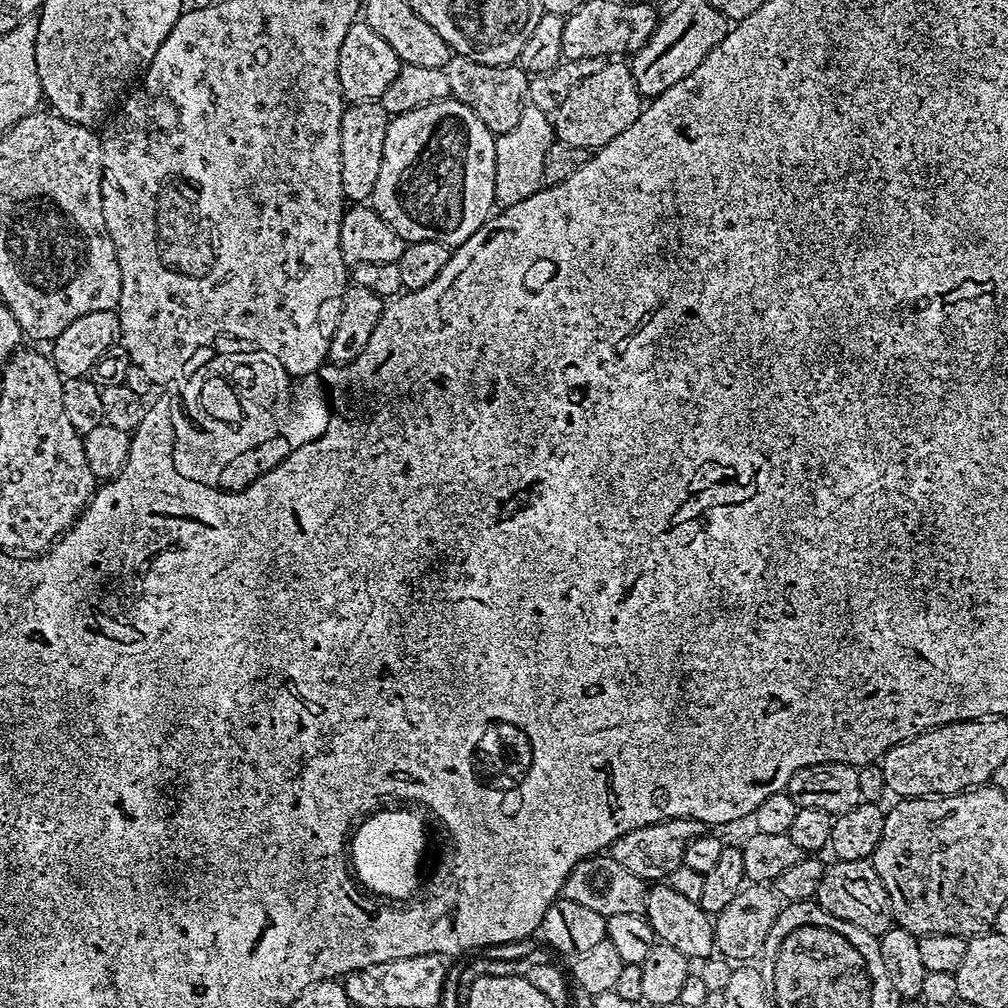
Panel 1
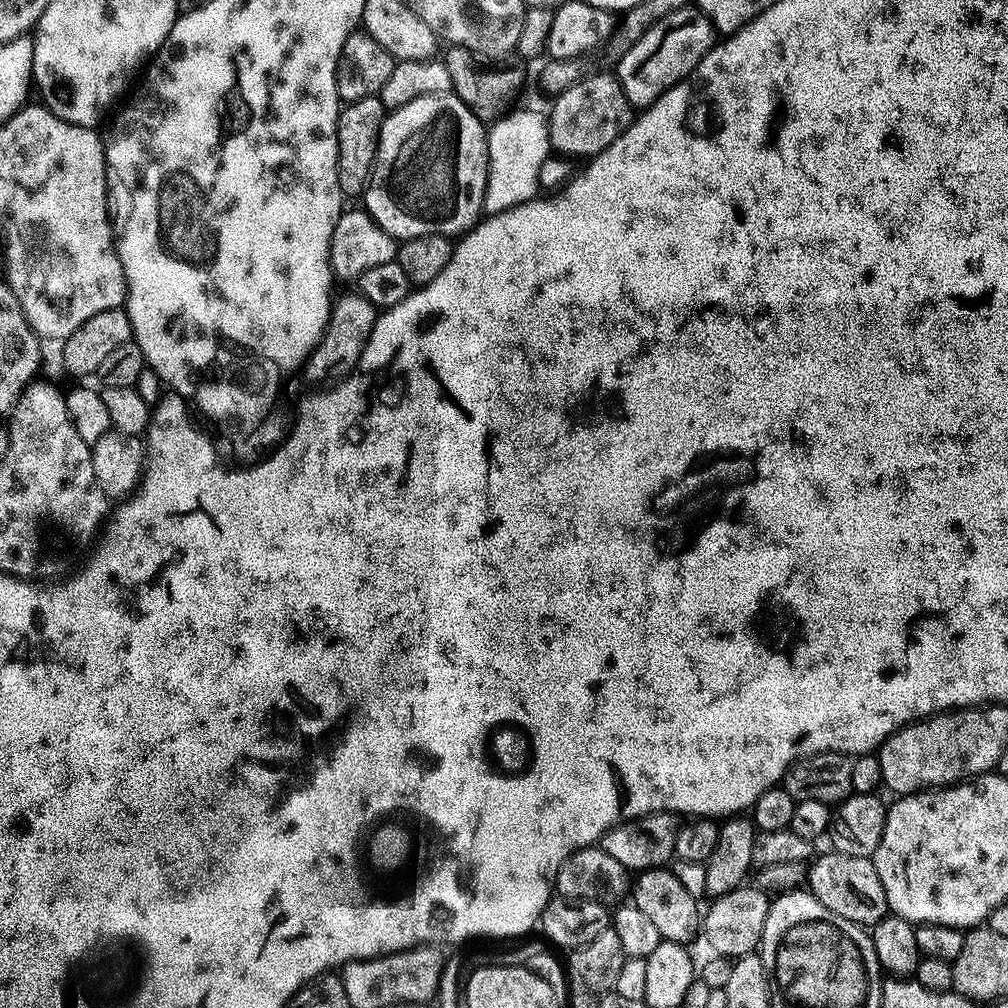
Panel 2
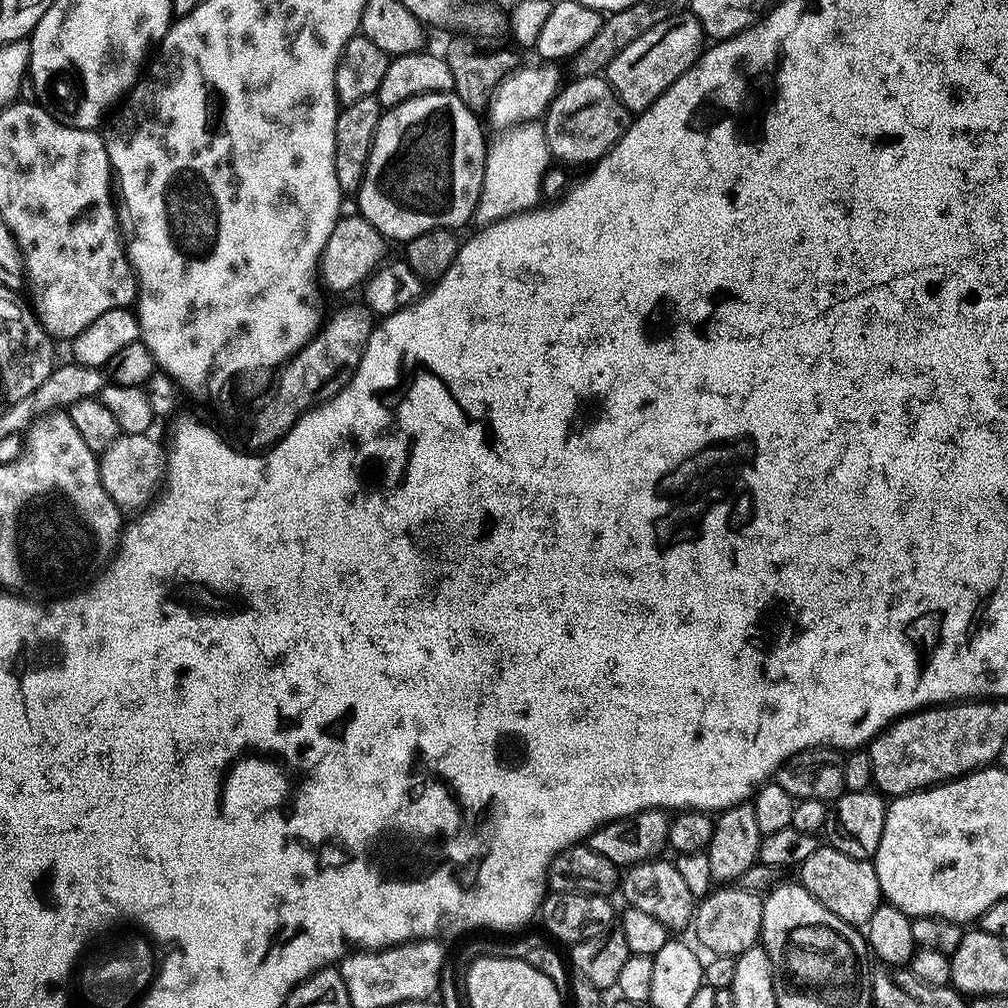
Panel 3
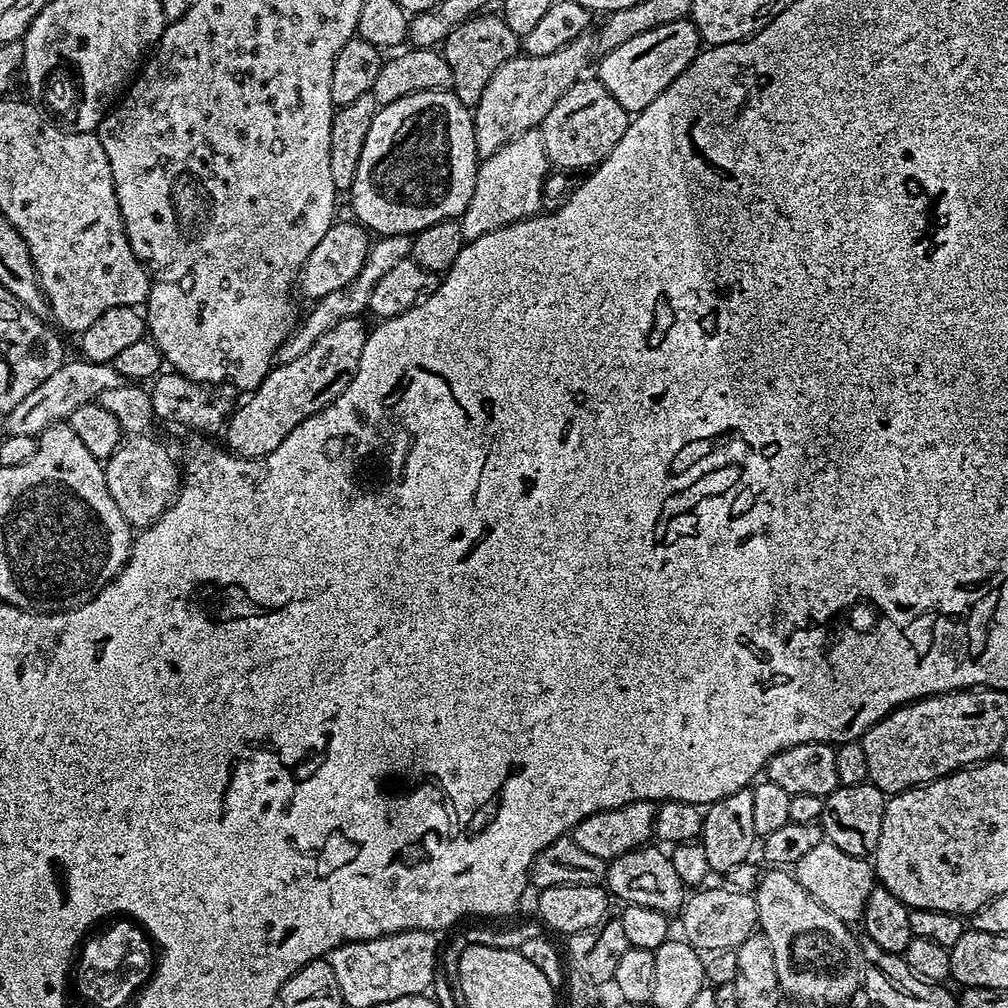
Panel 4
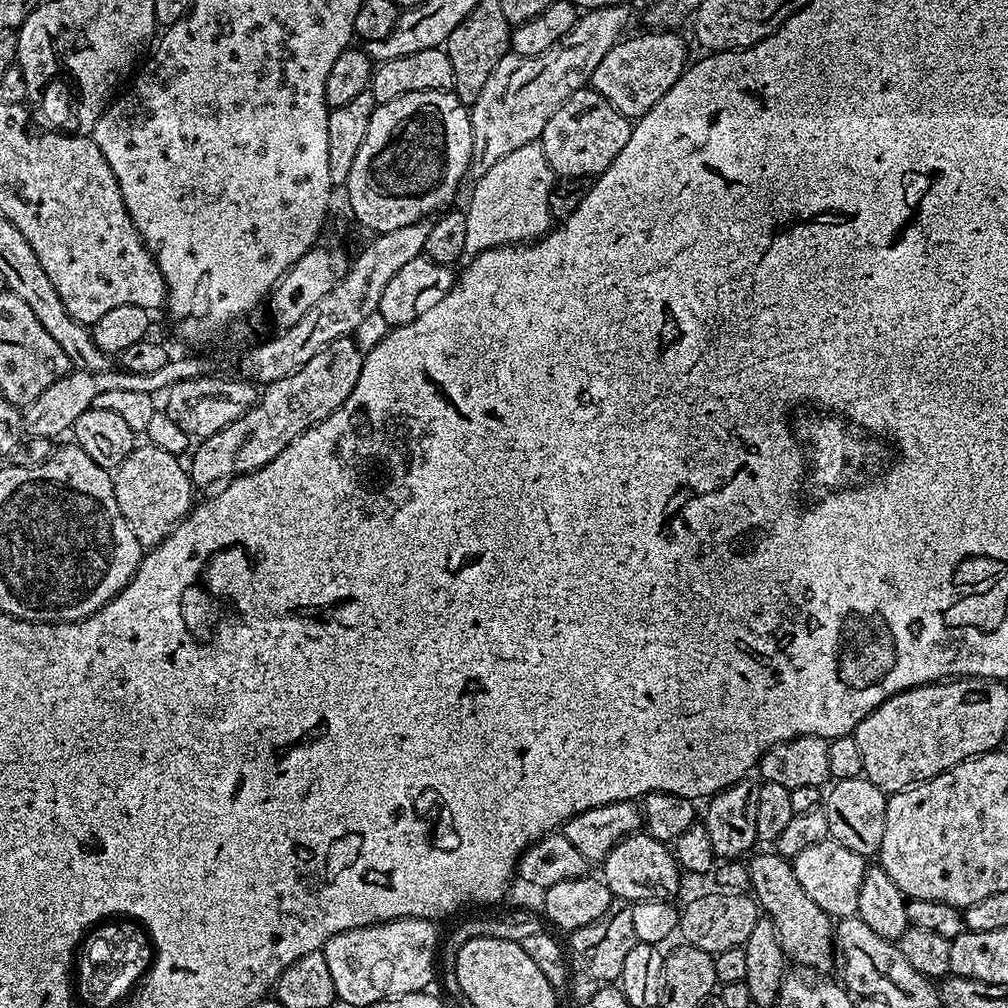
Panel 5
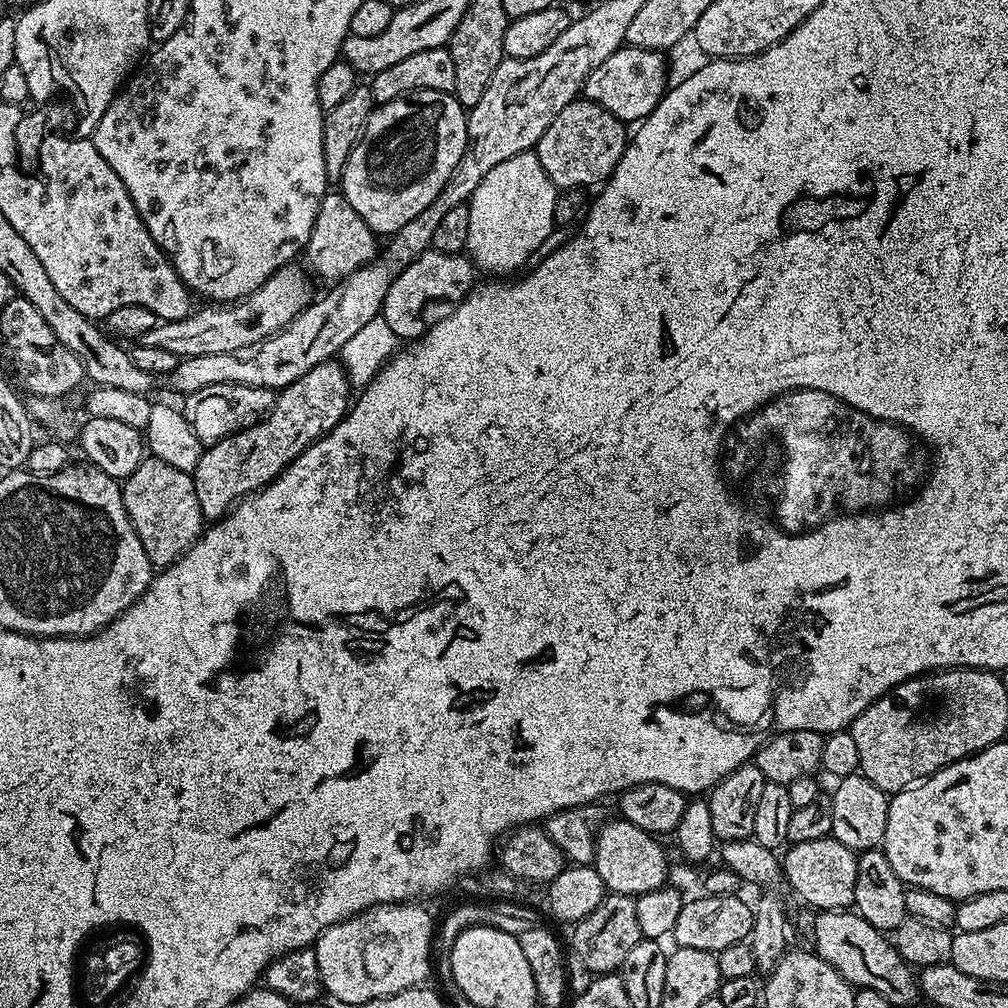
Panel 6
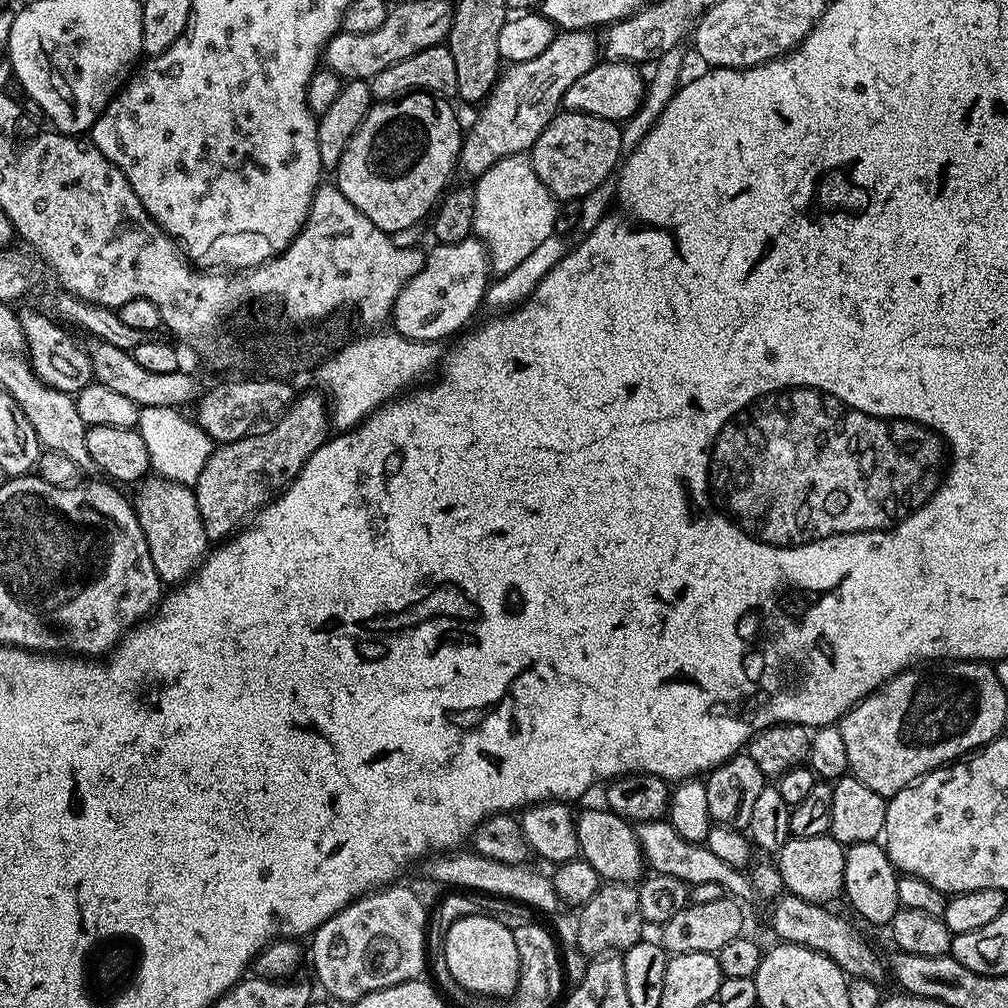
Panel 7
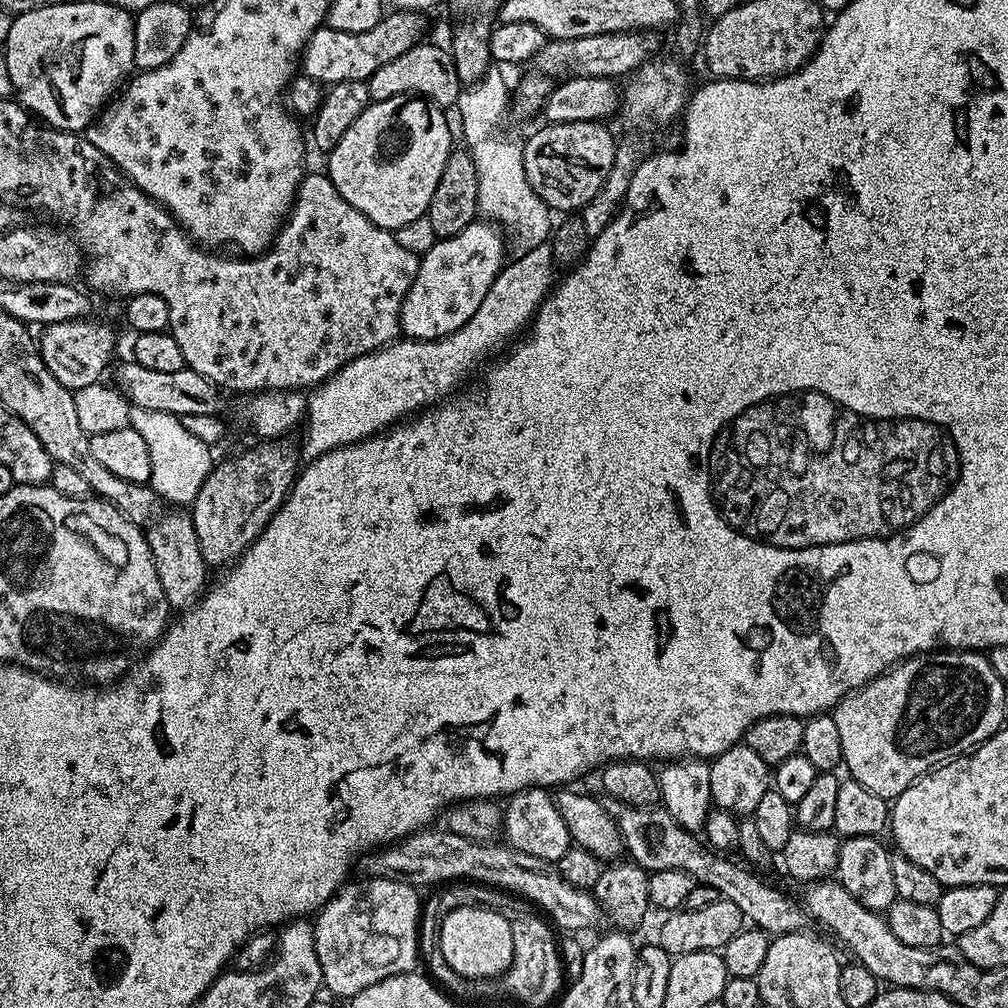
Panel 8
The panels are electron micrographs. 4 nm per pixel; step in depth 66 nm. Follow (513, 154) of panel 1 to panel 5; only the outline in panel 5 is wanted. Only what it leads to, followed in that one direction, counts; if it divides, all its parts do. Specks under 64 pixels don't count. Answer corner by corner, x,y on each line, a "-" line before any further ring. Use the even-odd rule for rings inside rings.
517,154
502,158
502,162
490,166
490,170
486,170
486,174
475,181
476,189
473,190
472,197
466,205
466,253
469,257
491,248
503,248
506,244
522,244
538,240
549,231
554,220
548,212
548,199
554,190
552,167
546,162
531,164
522,157
523,155

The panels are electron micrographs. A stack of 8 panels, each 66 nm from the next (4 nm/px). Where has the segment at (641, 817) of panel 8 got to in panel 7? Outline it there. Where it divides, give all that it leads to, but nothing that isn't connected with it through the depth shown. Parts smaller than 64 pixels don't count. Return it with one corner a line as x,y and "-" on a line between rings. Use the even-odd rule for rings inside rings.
667,819
636,824
635,829
644,863
655,875
678,878
690,886
702,882
718,882
718,886
722,886
729,897
740,902
753,895
752,882
747,871
730,866
730,862
722,862
722,858
716,857
708,849
707,843
686,842
686,838
682,838
-
785,894
771,905
772,909
772,928
776,931
775,939
786,944
801,944
807,948
818,950
822,954
826,954
836,965
844,971
845,976
849,978
866,978
877,982
883,981
886,976
886,964
874,949
868,945
868,940
847,920
844,916
839,916
836,912
831,912
831,907
825,906
820,902
811,900
803,900
791,894

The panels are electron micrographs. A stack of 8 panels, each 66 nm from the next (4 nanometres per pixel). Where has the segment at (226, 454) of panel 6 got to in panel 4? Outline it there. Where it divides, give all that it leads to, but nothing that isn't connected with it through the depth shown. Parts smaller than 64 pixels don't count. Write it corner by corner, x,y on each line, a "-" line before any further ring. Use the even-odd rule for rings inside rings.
360,316
346,318
326,330
306,354
277,363
251,393
252,397
229,415
227,451
249,458
270,454
270,450
278,450
282,438
286,438
294,426
330,406
330,402
350,386
354,374
358,374
358,362
362,362
362,350
370,331
369,325
362,321

